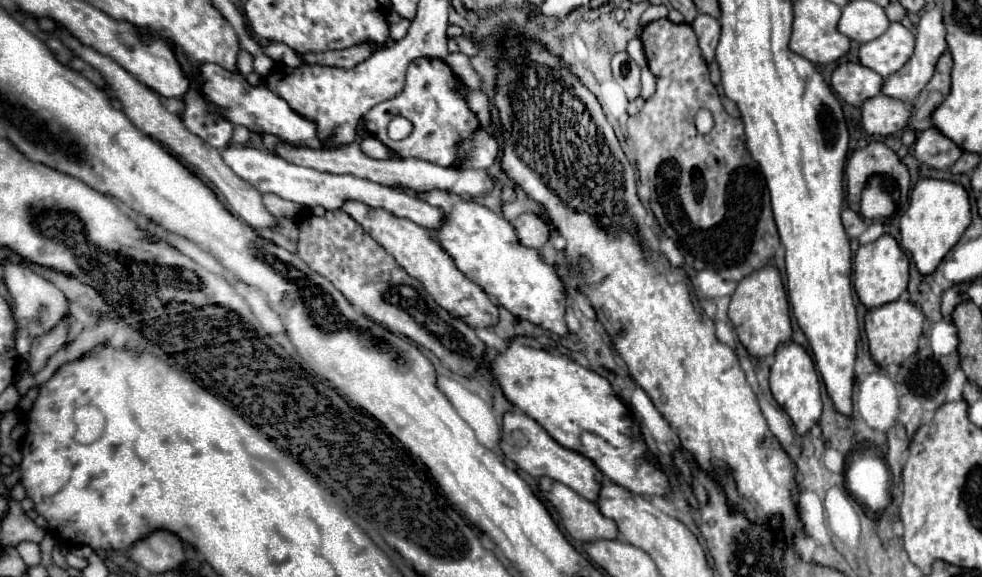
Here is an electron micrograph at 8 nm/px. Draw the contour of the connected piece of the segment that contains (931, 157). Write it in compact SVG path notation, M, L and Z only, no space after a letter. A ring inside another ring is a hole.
M935 126L923 130L915 142L917 160L933 166L933 168L951 168L963 150L943 136Z

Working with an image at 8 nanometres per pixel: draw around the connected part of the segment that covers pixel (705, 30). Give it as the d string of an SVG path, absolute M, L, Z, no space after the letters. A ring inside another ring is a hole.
M697 14L697 18L693 20L693 30L699 38L699 48L703 52L703 58L707 62L713 62L715 60L715 48L719 44L719 22L707 14Z

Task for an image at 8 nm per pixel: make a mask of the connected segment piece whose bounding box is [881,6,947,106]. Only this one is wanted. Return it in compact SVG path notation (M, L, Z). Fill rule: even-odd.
M935 6L935 8L931 8L929 12L925 12L925 14L921 16L921 22L917 24L915 49L911 62L907 62L899 72L895 72L895 74L891 74L889 78L885 78L885 84L883 84L883 90L881 90L881 92L911 106L911 104L915 102L915 98L919 96L919 92L925 88L925 84L931 80L933 68L935 68L937 60L941 58L941 54L943 54L945 50L947 50L945 24L943 24L943 20L941 20L941 8Z

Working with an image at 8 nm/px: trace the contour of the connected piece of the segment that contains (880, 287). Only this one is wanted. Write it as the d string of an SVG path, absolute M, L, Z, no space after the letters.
M883 234L875 242L859 246L855 254L853 286L859 294L859 300L865 304L865 308L883 306L887 302L897 300L901 292L907 290L907 280L909 280L909 258L891 234Z

